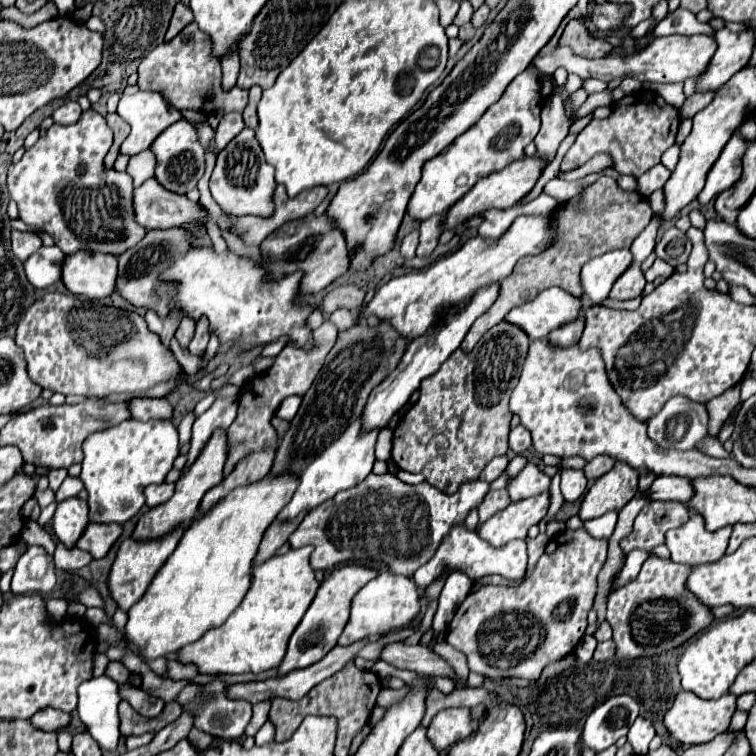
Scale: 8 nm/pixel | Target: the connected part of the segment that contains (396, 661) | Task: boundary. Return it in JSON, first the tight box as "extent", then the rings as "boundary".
{"extent":[382,643,470,689],"boundary":[[[390,643],[382,651],[382,659],[394,667],[416,671],[418,675],[430,675],[430,677],[448,677],[454,681],[456,689],[470,687],[468,681],[462,683],[454,669],[436,653],[432,653],[426,647],[420,645],[404,645],[404,643]]]}

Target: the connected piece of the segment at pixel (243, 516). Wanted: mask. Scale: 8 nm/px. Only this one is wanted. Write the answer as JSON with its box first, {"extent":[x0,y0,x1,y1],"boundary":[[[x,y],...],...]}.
{"extent":[124,473,298,659],"boundary":[[[282,473],[282,477],[270,475],[266,479],[262,477],[262,481],[242,485],[242,489],[234,489],[234,493],[228,493],[224,501],[218,501],[218,505],[214,505],[210,513],[202,515],[186,529],[176,551],[154,575],[142,599],[134,603],[128,611],[128,623],[124,633],[130,641],[138,643],[138,647],[148,659],[176,653],[184,645],[198,641],[206,631],[216,629],[216,625],[222,625],[226,617],[240,605],[242,597],[250,587],[250,569],[258,553],[262,535],[268,529],[268,525],[278,517],[278,513],[284,509],[286,501],[290,501],[296,487],[298,477],[286,477],[286,473]]]}

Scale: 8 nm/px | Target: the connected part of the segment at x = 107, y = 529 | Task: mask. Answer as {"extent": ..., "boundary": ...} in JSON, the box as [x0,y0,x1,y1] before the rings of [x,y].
{"extent":[78,523,122,559],"boundary":[[[90,523],[78,541],[78,549],[88,551],[94,559],[102,559],[120,535],[122,525],[118,523]]]}

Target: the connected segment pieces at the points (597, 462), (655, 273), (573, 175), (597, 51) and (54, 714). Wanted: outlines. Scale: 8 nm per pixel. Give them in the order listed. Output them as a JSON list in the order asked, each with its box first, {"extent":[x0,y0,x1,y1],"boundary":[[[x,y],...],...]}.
[{"extent":[584,455,614,479],"boundary":[[[602,455],[602,457],[594,457],[594,459],[590,459],[586,465],[584,465],[584,475],[586,475],[586,479],[598,479],[598,477],[602,477],[604,473],[608,473],[612,467],[614,467],[614,459],[610,459],[610,457],[606,457],[606,455]]]},{"extent":[644,259,674,283],"boundary":[[[656,259],[654,265],[652,265],[644,275],[646,275],[646,281],[652,283],[656,277],[670,277],[672,273],[674,273],[674,267],[672,267],[672,265],[668,265],[668,263],[662,261],[662,259]]]},{"extent":[558,153,614,181],"boundary":[[[600,153],[600,155],[592,157],[586,165],[582,165],[582,167],[578,167],[574,171],[568,171],[568,173],[560,173],[558,177],[566,179],[566,181],[576,181],[576,179],[582,179],[582,177],[586,177],[590,173],[600,173],[600,171],[604,171],[608,167],[614,167],[614,161],[612,161],[610,153]]]},{"extent":[560,17,612,59],"boundary":[[[586,17],[586,21],[570,21],[564,29],[564,35],[560,39],[560,45],[568,45],[572,47],[572,51],[576,55],[582,57],[590,57],[590,59],[598,59],[598,57],[606,57],[612,51],[612,45],[604,39],[592,39],[584,27],[584,23],[590,23],[590,19]]]},{"extent":[30,709,70,731],"boundary":[[[42,709],[30,719],[38,729],[42,731],[62,731],[70,725],[70,713],[58,711],[58,709]]]}]

